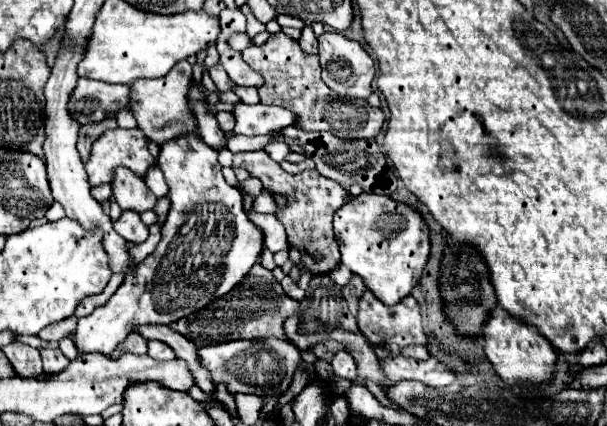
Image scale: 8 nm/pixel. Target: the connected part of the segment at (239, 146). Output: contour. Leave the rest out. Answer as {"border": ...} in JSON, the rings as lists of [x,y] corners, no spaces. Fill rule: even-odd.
{"border":[[[230,135],[228,143],[228,149],[232,153],[245,152],[245,151],[256,151],[256,149],[264,149],[266,143],[274,141],[278,137],[272,137],[272,135],[262,135],[262,137],[244,137],[244,135]]]}

